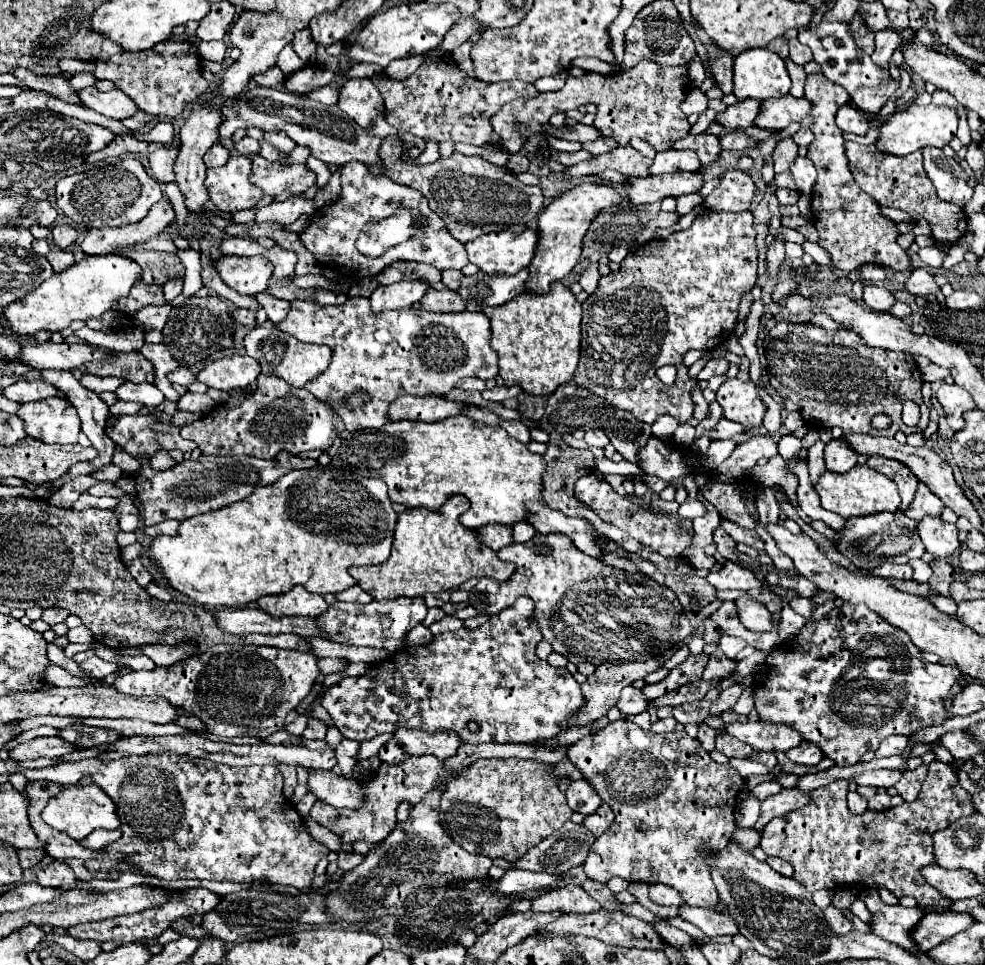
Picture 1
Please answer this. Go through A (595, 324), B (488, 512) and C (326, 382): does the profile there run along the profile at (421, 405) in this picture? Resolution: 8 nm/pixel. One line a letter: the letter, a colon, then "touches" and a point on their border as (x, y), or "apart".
A: apart
B: touches (424, 421)
C: touches (410, 395)

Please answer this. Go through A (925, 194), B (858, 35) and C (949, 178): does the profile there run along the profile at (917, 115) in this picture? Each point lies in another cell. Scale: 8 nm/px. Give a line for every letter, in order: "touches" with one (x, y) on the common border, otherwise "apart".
A: touches (894, 153)
B: apart
C: touches (933, 146)

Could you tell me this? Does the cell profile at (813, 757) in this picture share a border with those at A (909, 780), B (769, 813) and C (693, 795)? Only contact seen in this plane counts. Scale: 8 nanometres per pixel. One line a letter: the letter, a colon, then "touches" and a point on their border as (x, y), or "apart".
A: apart
B: apart
C: apart

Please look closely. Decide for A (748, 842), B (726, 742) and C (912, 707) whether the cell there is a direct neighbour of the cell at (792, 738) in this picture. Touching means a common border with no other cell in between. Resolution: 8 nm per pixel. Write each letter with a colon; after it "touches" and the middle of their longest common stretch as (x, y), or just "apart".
A: apart
B: touches (738, 739)
C: touches (784, 724)

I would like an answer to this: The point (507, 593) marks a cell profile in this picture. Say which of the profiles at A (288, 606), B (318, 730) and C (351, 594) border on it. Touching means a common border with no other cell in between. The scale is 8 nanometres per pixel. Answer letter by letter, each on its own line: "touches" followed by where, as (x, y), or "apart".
A: apart
B: apart
C: apart

